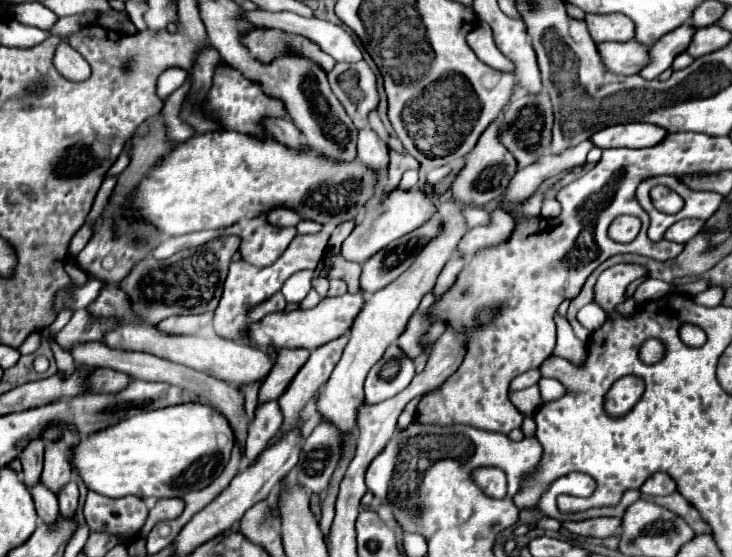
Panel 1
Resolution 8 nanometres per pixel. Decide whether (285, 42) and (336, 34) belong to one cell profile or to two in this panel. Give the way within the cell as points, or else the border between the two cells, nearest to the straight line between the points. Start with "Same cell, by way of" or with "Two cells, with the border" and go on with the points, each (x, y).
Two cells, with the border (256, 27), (268, 26), (306, 36), (310, 41), (317, 43), (322, 51), (325, 51), (337, 62)

